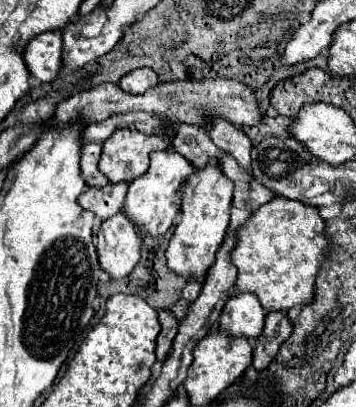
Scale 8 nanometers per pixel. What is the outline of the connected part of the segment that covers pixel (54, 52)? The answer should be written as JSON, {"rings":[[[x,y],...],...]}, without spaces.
{"rings":[[[49,31],[33,37],[23,49],[23,61],[29,69],[29,75],[49,83],[61,71],[61,53],[63,53],[61,31]]]}

